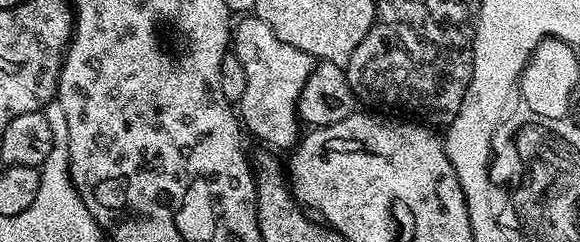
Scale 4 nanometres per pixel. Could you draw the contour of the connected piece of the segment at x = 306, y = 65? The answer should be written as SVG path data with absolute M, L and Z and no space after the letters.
M244 17L234 27L234 53L246 69L246 93L238 104L238 115L243 126L252 135L257 135L272 147L291 148L301 138L302 124L296 114L302 85L310 77L314 60L302 49L286 45L261 19Z

